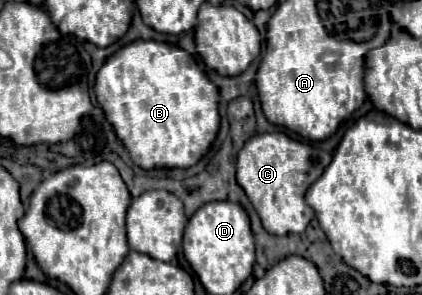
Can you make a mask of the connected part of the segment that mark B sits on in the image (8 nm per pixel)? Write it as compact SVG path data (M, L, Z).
M133 41L107 59L95 77L95 93L115 135L141 169L189 169L211 147L219 131L219 91L207 79L195 57L177 45L157 41Z

